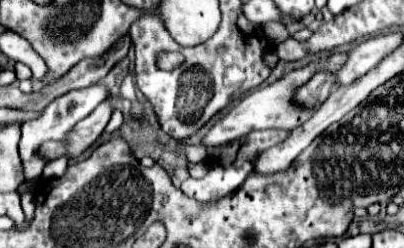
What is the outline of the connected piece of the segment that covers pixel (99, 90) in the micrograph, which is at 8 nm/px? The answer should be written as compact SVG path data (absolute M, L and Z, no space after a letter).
M91 85L91 87L85 87L85 89L75 89L75 91L69 91L61 97L57 97L55 101L51 101L45 111L31 119L31 121L25 121L21 125L21 141L19 141L19 153L21 153L21 161L25 163L25 179L33 179L33 177L39 177L43 167L47 165L47 157L43 157L39 153L39 147L45 143L45 141L65 141L69 131L81 121L85 119L101 101L105 101L109 95L109 89L105 85Z

